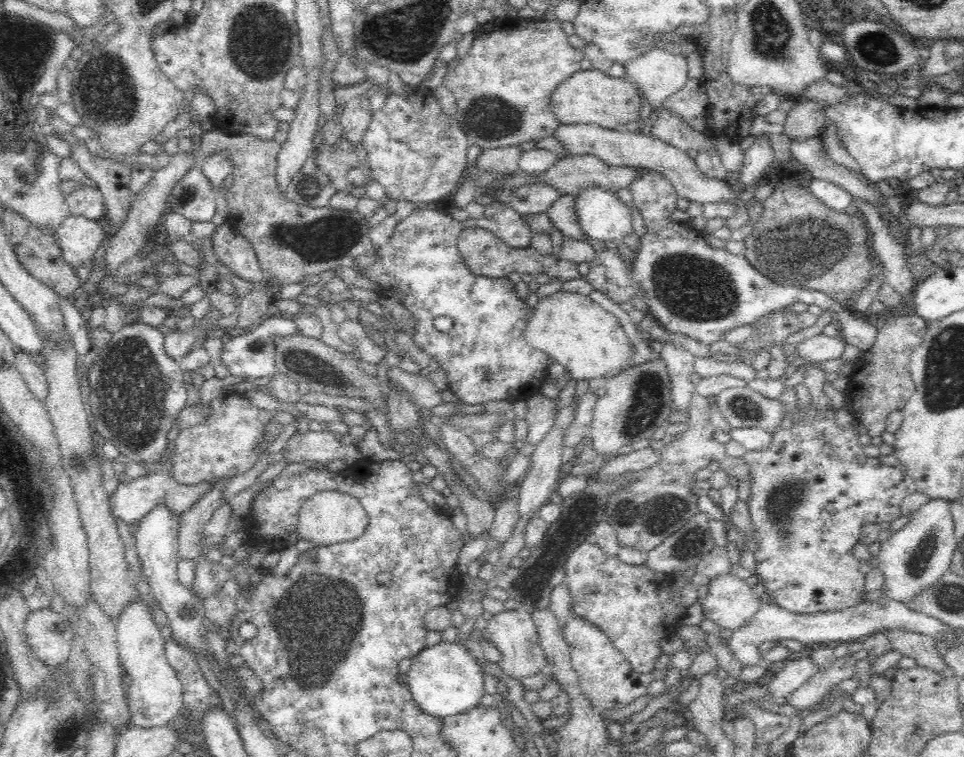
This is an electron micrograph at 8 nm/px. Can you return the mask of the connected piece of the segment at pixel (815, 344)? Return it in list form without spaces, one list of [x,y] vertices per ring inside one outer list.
[[[814,336],[798,346],[794,346],[798,356],[800,358],[806,358],[808,362],[816,364],[816,362],[826,362],[826,360],[836,360],[836,358],[842,358],[844,350],[846,350],[846,342],[836,336],[836,338],[830,338],[830,336]]]

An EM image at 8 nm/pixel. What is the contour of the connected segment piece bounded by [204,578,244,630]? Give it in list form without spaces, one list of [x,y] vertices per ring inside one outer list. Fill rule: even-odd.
[[[230,578],[220,592],[216,592],[214,596],[210,598],[204,598],[204,616],[206,616],[206,622],[214,624],[214,626],[226,626],[228,620],[232,620],[238,612],[238,606],[236,606],[236,598],[238,594],[242,592],[244,588],[238,586],[238,582],[234,578]]]

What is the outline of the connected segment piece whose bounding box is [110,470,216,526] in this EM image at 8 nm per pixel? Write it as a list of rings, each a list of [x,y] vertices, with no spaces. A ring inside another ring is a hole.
[[[156,470],[148,476],[142,476],[138,480],[130,480],[128,484],[120,484],[118,490],[112,494],[110,498],[110,508],[112,508],[112,516],[114,520],[122,520],[124,524],[134,524],[142,522],[146,514],[150,514],[156,506],[166,506],[172,514],[184,514],[186,510],[190,510],[212,486],[216,484],[216,480],[212,482],[200,482],[194,486],[186,486],[186,484],[178,484],[172,476],[168,476],[166,470]]]

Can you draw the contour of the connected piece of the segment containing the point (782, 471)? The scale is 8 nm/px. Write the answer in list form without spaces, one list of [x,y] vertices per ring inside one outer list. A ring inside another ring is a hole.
[[[832,400],[824,408],[820,408],[820,406],[814,408],[814,404],[812,404],[808,410],[802,410],[800,404],[796,404],[794,414],[786,414],[784,424],[772,434],[772,444],[766,450],[750,450],[750,452],[744,454],[744,462],[750,466],[750,478],[752,478],[752,484],[750,484],[748,492],[744,494],[744,498],[746,498],[746,504],[748,504],[748,512],[750,512],[752,538],[760,548],[754,554],[756,556],[758,580],[764,582],[766,594],[770,594],[780,608],[784,608],[792,614],[798,614],[798,616],[814,616],[814,614],[824,614],[824,612],[844,612],[844,610],[854,608],[856,604],[862,602],[862,592],[866,588],[866,576],[858,570],[860,562],[852,556],[852,548],[856,544],[860,544],[862,526],[864,524],[884,524],[884,522],[892,524],[896,518],[904,516],[902,508],[900,508],[902,500],[906,496],[918,492],[916,484],[914,484],[914,478],[908,476],[906,470],[902,470],[900,466],[884,466],[884,464],[880,464],[878,458],[868,458],[864,454],[864,448],[858,444],[860,434],[854,430],[854,424],[848,426],[848,428],[838,428],[836,426],[836,414],[838,414],[838,410],[836,410]]]

